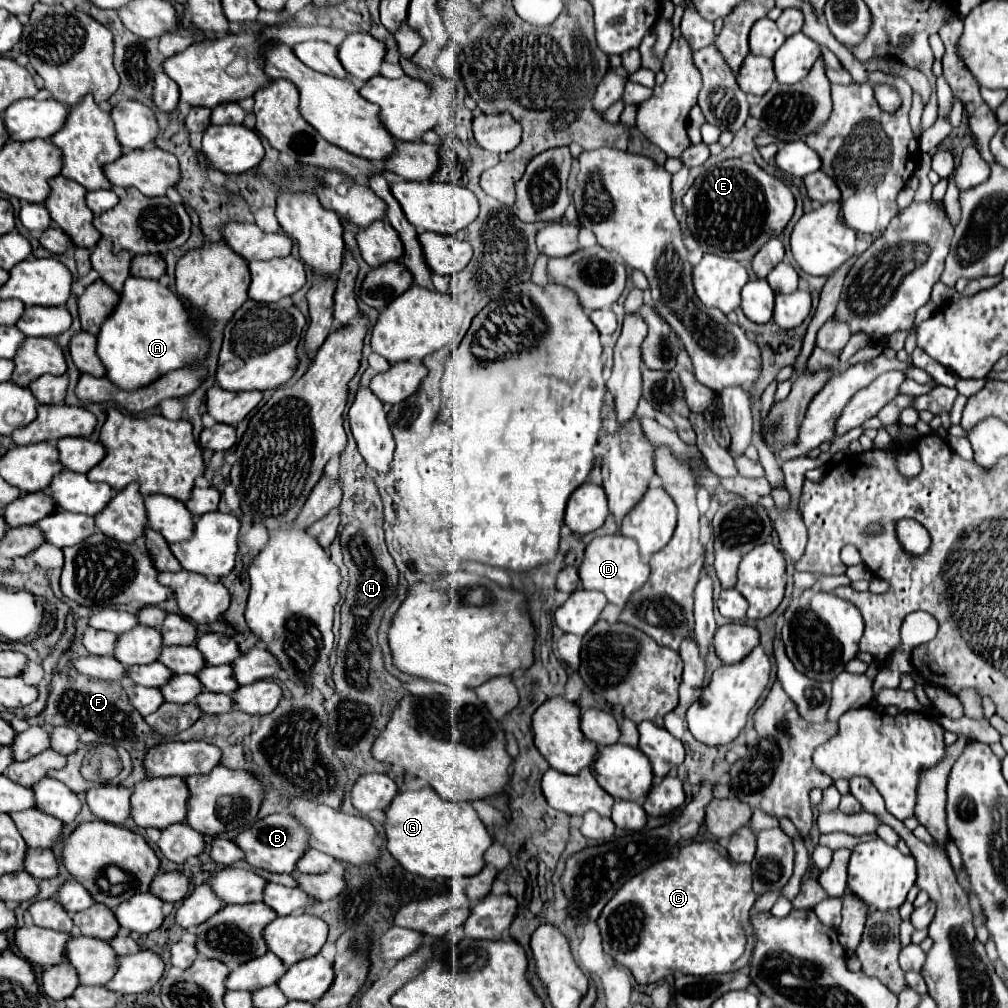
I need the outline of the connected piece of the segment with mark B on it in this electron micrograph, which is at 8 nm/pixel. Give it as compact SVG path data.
M286 813L268 815L256 821L254 825L238 833L234 843L240 845L240 849L244 851L244 859L254 869L264 869L270 873L290 873L296 867L296 861L302 857L304 849L308 849L304 829L300 829L300 825L296 825L296 821L292 821L292 817L288 817Z

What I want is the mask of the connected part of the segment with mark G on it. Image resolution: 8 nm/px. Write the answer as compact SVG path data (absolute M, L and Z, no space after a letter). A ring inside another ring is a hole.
M432 787L398 793L386 809L386 847L390 855L410 873L434 877L470 877L484 867L484 851L492 845L486 825L470 803L444 801Z

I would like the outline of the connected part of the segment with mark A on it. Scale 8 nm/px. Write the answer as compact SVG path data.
M128 277L116 309L98 333L96 353L106 367L106 377L120 389L138 389L168 371L204 357L208 341L188 321L190 317L182 301L168 287L152 279Z

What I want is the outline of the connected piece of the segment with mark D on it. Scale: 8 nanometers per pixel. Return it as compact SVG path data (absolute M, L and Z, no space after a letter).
M606 535L606 537L594 537L592 543L586 547L584 561L580 565L580 579L584 589L600 591L606 595L608 603L614 603L618 607L624 607L630 599L630 595L640 589L650 575L648 563L644 563L638 555L636 543L622 535Z

